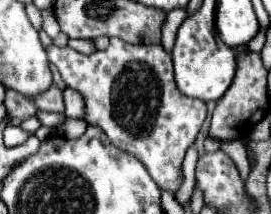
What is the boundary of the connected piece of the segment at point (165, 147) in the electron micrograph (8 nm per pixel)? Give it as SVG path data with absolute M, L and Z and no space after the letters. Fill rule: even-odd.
M117 37L111 39L105 51L95 51L93 55L81 55L71 47L47 47L49 61L59 69L67 87L77 89L85 97L85 121L89 125L97 125L105 131L109 141L125 153L137 157L157 183L161 191L177 197L177 191L183 185L183 159L187 149L193 145L205 115L207 107L201 99L185 97L173 79L173 63L171 57L163 51L161 45L129 45Z

